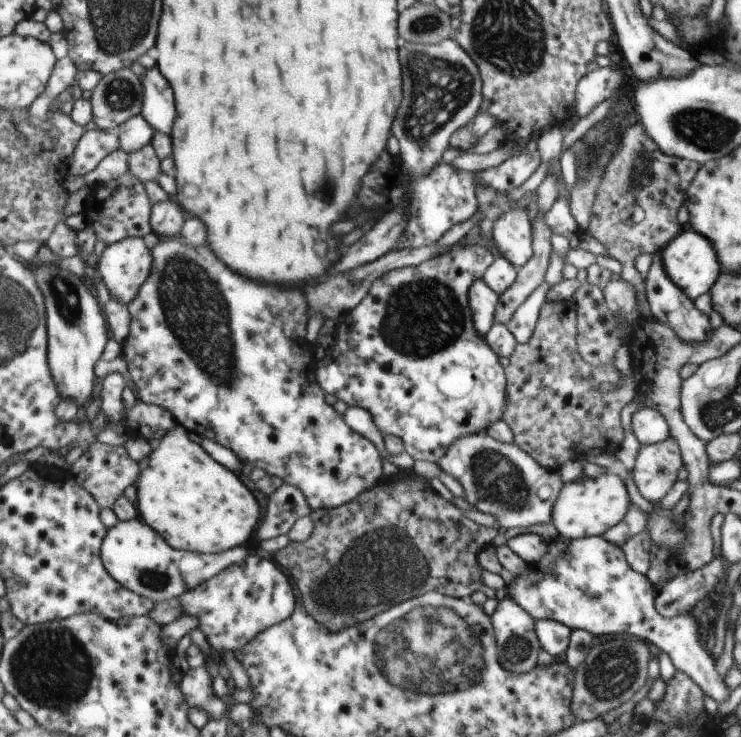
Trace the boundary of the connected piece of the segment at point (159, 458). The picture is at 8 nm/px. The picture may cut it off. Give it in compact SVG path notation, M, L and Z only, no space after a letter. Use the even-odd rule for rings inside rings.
M179 423L178 428L168 432L161 439L159 448L150 454L150 464L141 474L137 486L137 504L141 518L176 549L219 554L244 546L258 524L260 506L236 471L229 470L215 460L198 442L194 442L190 435L189 430Z

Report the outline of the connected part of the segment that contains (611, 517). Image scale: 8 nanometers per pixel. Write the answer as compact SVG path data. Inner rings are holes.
M608 472L595 479L582 476L563 484L552 511L552 522L559 536L569 540L601 536L615 527L630 508L631 501L622 477Z

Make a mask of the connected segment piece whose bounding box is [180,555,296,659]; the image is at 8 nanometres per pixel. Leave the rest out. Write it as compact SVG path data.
M252 555L246 563L233 565L180 599L187 615L199 620L199 627L218 651L219 659L224 651L239 651L269 627L289 619L296 604L292 586L276 564Z

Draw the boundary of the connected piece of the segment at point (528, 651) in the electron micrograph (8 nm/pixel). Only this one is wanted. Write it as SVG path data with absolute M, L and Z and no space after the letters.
M508 596L499 601L491 620L500 664L517 673L532 670L540 652L532 616Z

